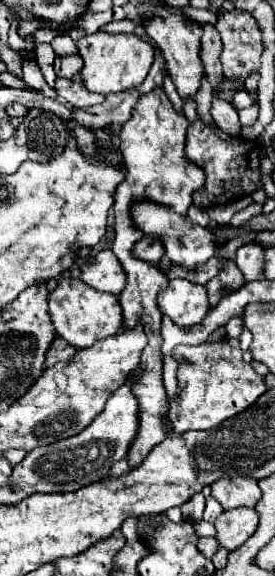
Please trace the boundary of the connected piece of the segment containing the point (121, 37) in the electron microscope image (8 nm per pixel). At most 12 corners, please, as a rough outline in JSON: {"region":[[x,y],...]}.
{"region":[[87,34],[83,86],[103,96],[137,88],[153,48],[135,34]]}

